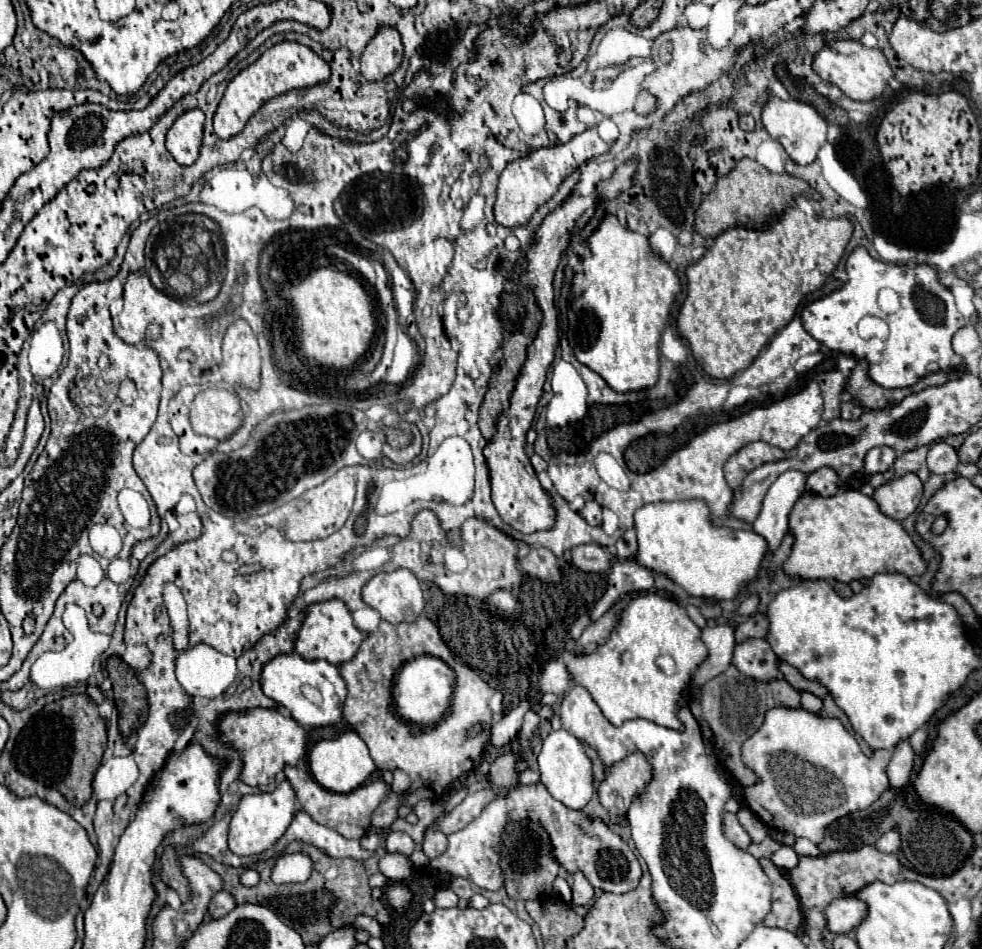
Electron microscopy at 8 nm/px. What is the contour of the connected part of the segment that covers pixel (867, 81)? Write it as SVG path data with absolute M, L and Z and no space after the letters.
M837 39L833 43L825 43L825 47L813 59L813 71L821 79L835 83L847 97L855 101L871 101L873 97L879 97L885 91L889 79L893 77L893 71L883 51L869 49L855 39Z

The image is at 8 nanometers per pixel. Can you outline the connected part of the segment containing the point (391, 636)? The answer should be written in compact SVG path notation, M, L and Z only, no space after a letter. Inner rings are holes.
M419 615L413 623L399 625L381 619L377 631L363 639L357 655L351 661L341 663L339 671L349 691L343 719L367 743L371 759L379 769L403 769L411 777L411 785L403 795L403 805L415 807L415 803L421 799L443 797L447 787L457 777L475 769L481 761L485 741L491 733L491 709L487 699L491 697L493 689L467 665L457 663L455 657L451 657L449 647L439 635L439 629L425 615ZM417 655L435 655L457 673L451 695L451 709L437 725L429 729L417 729L409 721L395 715L393 709L391 687L395 671Z

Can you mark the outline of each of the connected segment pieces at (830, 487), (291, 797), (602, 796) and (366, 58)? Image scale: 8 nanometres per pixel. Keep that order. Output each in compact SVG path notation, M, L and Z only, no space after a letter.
M821 467L817 471L813 471L807 477L807 491L815 491L819 495L835 495L839 491L839 475L837 471L833 471L833 467Z
M287 779L279 781L277 787L269 793L245 795L231 815L229 849L237 855L255 855L255 853L267 851L287 831L295 811L297 811L295 791L293 791L293 787L289 785Z
M633 751L621 759L621 763L613 763L613 767L605 767L605 779L595 783L601 805L611 815L623 815L629 811L637 791L645 791L645 783L653 779L653 767L641 751Z
M379 27L361 55L361 73L377 81L393 73L403 59L401 35L395 27Z

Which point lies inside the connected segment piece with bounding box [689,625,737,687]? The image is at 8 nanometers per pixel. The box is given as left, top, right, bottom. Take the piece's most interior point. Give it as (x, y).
(720, 641)

